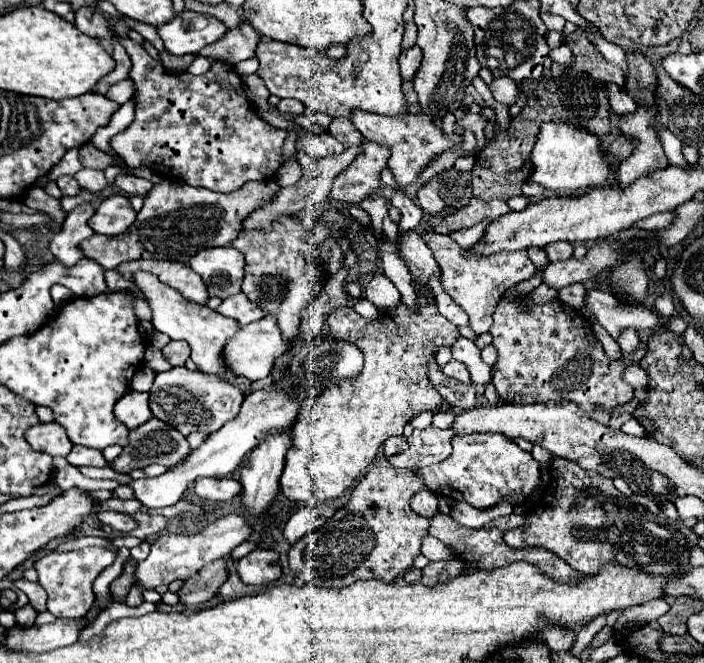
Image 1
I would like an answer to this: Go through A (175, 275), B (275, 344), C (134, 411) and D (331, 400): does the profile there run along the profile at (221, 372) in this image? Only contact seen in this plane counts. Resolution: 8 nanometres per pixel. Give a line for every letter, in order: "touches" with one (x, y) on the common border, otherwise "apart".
A: touches (167, 286)
B: touches (227, 361)
C: apart
D: apart

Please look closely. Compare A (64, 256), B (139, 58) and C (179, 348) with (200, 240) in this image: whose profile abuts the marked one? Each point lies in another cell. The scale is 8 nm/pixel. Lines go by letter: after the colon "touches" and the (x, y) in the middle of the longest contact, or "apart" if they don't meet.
A: touches (82, 242)
B: touches (216, 190)
C: apart

